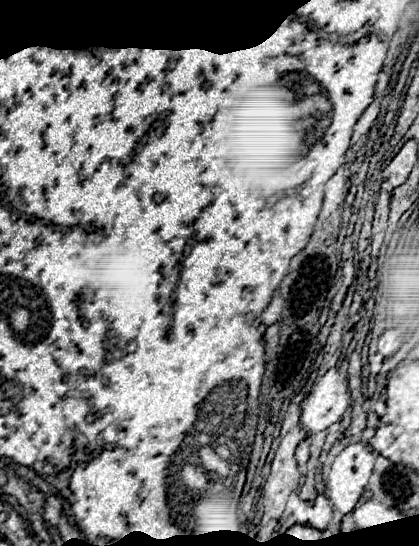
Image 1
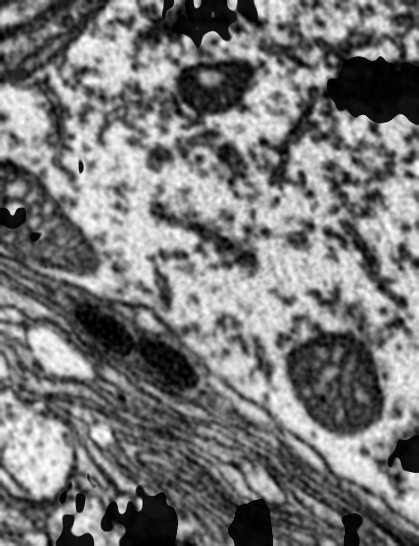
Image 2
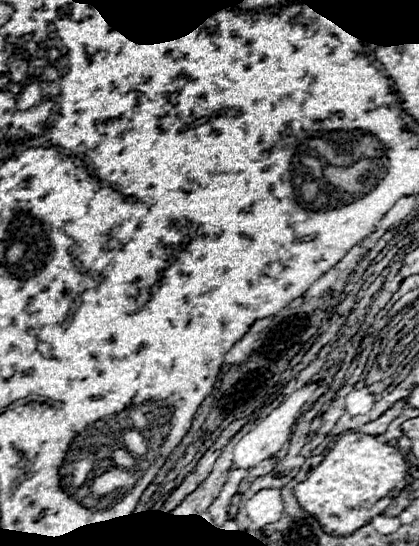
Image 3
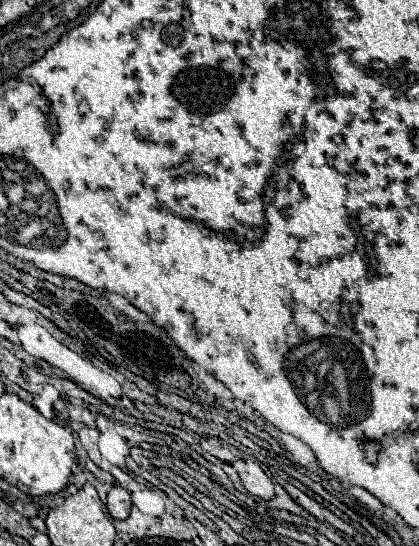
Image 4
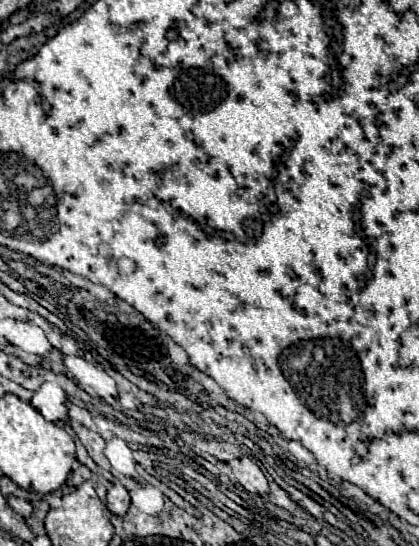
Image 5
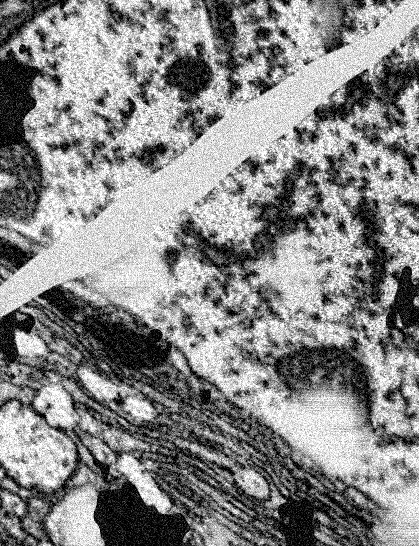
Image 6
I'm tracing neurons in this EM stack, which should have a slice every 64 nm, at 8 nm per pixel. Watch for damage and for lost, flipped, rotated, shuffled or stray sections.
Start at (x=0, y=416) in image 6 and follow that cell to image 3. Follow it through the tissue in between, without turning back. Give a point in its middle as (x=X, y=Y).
(x=372, y=474)

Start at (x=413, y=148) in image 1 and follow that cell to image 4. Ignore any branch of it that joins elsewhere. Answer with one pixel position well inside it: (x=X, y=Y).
(x=258, y=483)

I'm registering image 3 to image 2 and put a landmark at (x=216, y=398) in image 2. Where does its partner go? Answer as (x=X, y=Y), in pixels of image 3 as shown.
(x=334, y=286)

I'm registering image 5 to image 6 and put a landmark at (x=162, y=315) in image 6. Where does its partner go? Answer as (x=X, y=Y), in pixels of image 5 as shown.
(x=152, y=301)

